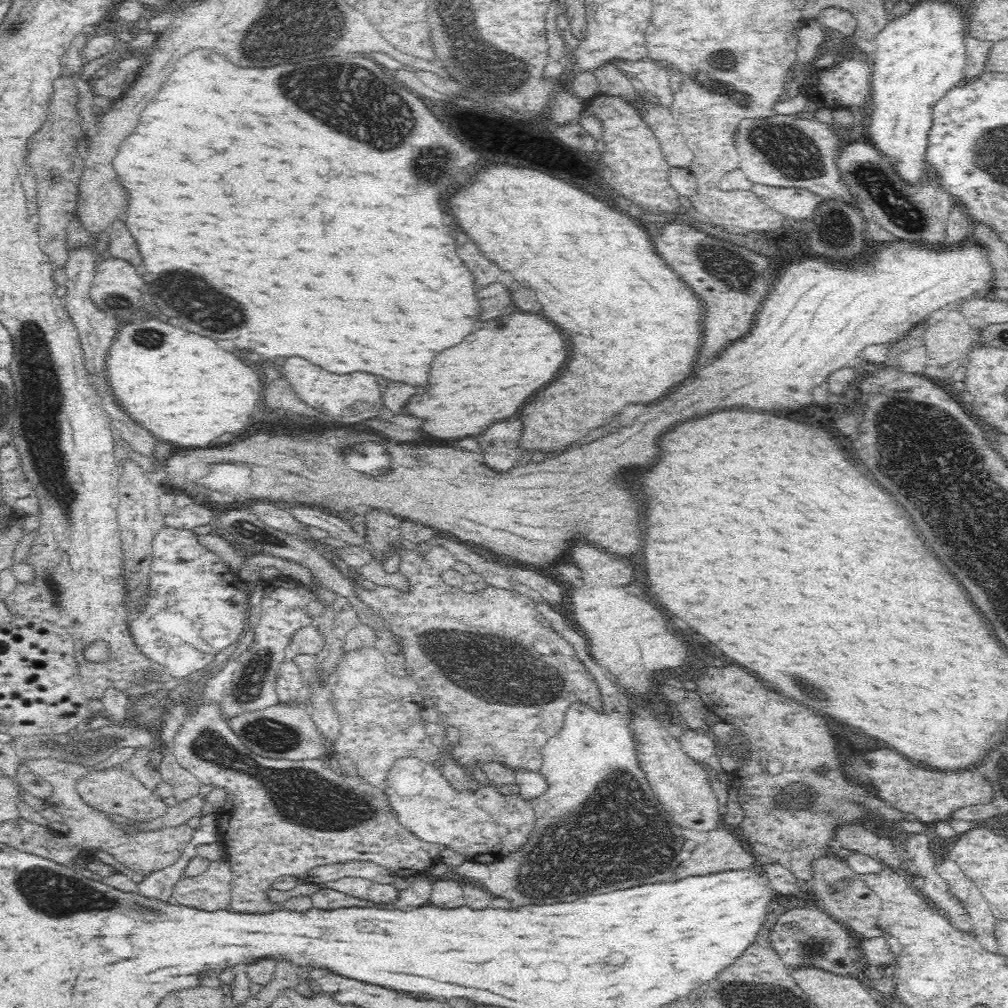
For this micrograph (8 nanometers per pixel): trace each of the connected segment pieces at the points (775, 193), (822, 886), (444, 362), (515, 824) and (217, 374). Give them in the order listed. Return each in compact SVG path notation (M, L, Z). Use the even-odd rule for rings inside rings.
M754 184L750 189L767 206L780 212L786 218L808 218L816 210L816 202L821 196L810 190L798 187L766 186Z
M834 855L814 857L811 869L812 883L810 888L819 895L817 901L821 903L826 912L834 917L837 922L845 925L855 938L867 939L883 936L885 931L879 924L882 902L856 872L846 874L846 872L853 872L853 870L845 859L836 858Z
M514 312L510 316L504 316L504 320L508 322L506 326L494 324L466 334L456 346L440 350L430 362L426 392L412 396L406 403L407 411L418 412L408 414L423 420L421 428L428 435L441 440L452 440L482 432L482 428L486 428L488 424L516 414L526 398L548 380L552 380L552 376L564 364L566 342L558 328L546 318L532 312Z
M401 758L395 762L384 782L384 792L388 794L390 806L398 816L398 822L412 832L418 840L434 843L454 850L475 863L492 863L508 857L512 852L526 844L537 816L520 795L518 800L502 800L492 786L482 786L476 790L454 790L444 780L438 770L416 758ZM478 792L484 792L482 796ZM478 794L477 801L472 798ZM482 798L482 800L480 800Z
M142 318L138 320L138 324L127 324L118 330L106 358L106 376L116 402L124 406L124 412L132 420L140 422L142 428L146 428L160 440L192 448L210 446L208 442L214 442L218 436L242 430L248 424L260 390L254 368L246 366L236 354L218 348L210 338L184 332L180 328L149 318ZM154 330L162 330L164 334L158 346L154 346Z

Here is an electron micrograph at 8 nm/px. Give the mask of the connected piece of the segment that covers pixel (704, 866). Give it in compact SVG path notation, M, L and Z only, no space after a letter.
M724 826L703 832L702 839L704 844L692 850L690 860L684 860L676 868L676 878L712 870L748 869L759 864Z

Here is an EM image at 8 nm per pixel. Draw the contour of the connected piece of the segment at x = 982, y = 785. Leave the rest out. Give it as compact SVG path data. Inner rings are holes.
M830 718L827 724L830 735L840 749L838 759L843 775L847 775L843 777L847 777L853 784L859 783L868 788L876 786L873 790L881 800L892 802L892 805L902 812L914 814L920 824L933 825L937 821L947 819L956 808L962 808L966 804L986 804L992 800L992 788L990 784L984 782L984 778L978 772L922 770L910 764L904 755L901 756L888 744L886 746L884 742L880 744L879 740L868 736L864 731L863 734L861 732L858 734L856 728L839 723L833 718ZM855 776L860 782L855 780Z

